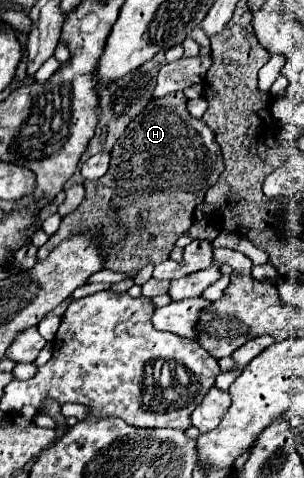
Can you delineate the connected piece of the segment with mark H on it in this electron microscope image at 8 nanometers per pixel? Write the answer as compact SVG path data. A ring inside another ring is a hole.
M183 92L157 98L149 102L141 118L135 118L121 138L115 142L111 150L111 166L107 174L93 182L83 182L85 198L83 202L61 220L59 230L39 248L37 262L45 260L51 250L63 240L77 234L91 234L101 250L103 266L113 272L123 272L127 276L135 276L145 264L159 264L169 258L169 252L175 246L175 240L189 230L193 222L195 208L203 202L205 192L217 182L221 172L225 170L221 148L215 140L215 134L197 118L191 118L187 112L187 98Z

